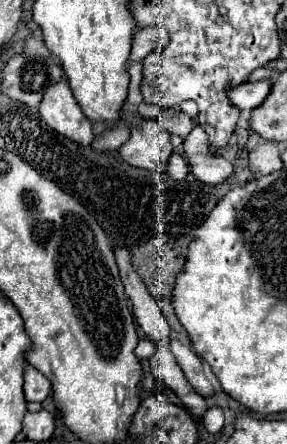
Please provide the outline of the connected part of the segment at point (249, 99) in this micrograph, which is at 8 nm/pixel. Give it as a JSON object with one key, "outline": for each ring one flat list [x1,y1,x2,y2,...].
{"outline":[[248,81,248,83,242,83,242,85,236,85,234,89,228,89,228,101,238,107,240,111,242,109,254,109,258,107,266,95,270,93,270,81]]}

